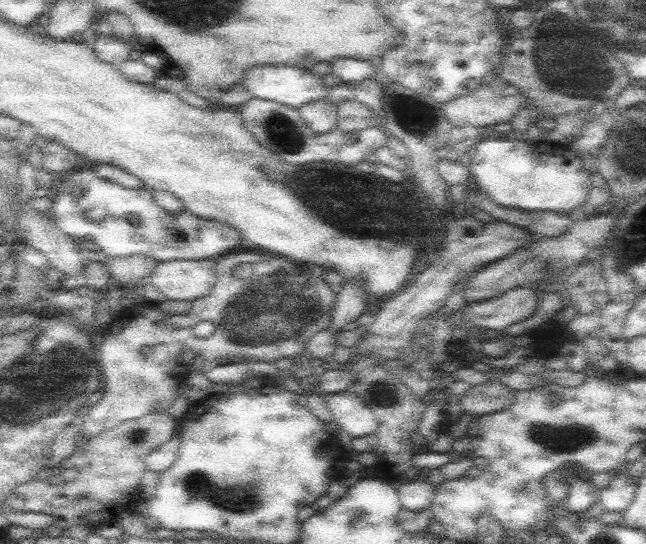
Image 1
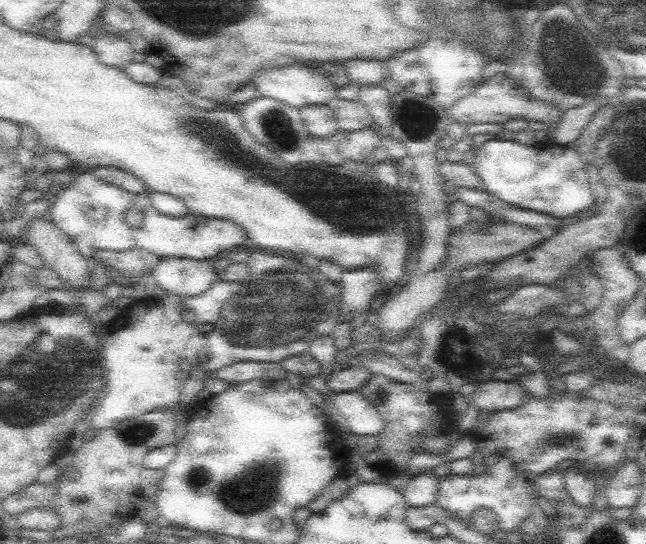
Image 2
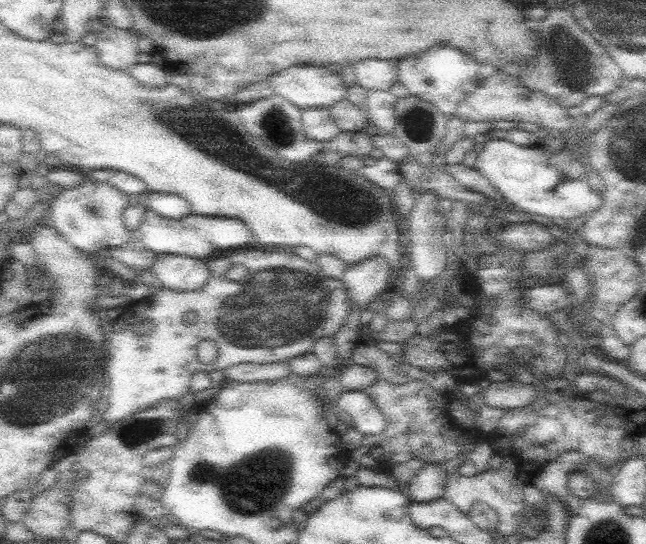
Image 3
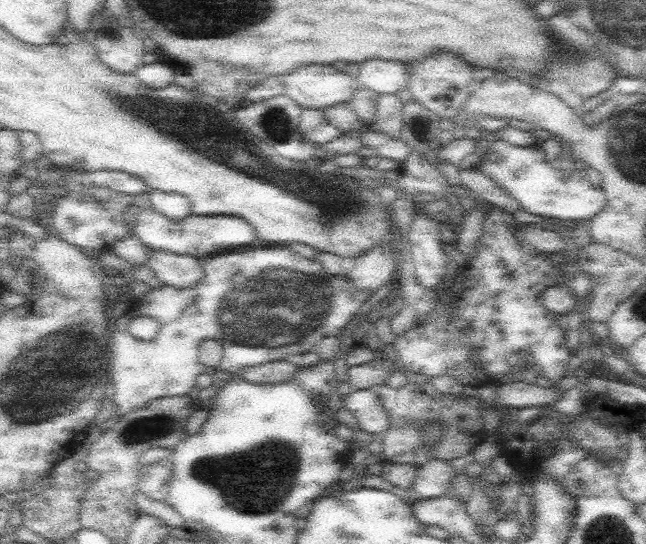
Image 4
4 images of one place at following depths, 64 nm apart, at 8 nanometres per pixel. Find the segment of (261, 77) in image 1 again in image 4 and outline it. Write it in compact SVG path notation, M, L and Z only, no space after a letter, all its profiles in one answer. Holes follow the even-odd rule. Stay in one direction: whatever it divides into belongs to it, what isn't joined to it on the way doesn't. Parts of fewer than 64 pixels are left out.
M311 64L295 68L289 74L281 74L281 86L283 94L299 104L301 110L325 110L335 104L349 102L361 82L337 72L333 66Z

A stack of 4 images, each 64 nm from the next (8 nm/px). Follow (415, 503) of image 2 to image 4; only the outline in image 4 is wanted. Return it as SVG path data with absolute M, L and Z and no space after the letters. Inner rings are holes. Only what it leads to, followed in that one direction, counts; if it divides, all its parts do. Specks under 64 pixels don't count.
M429 460L423 466L419 466L413 486L409 494L419 500L431 500L449 494L451 480L457 478L451 462L447 460Z

